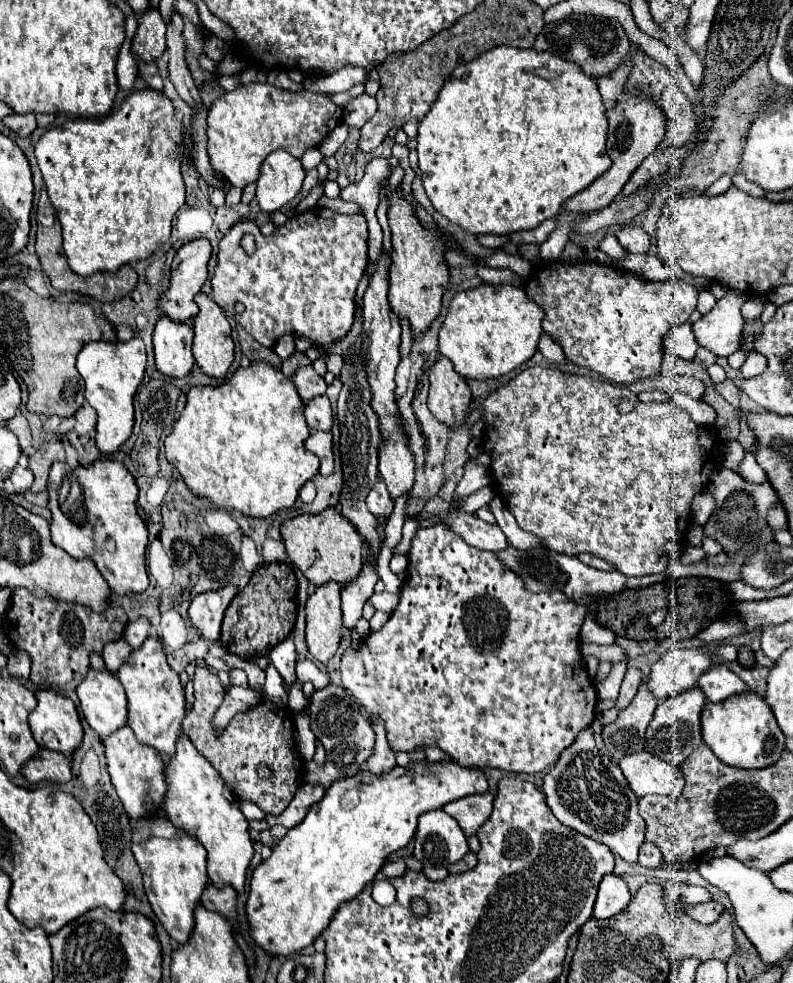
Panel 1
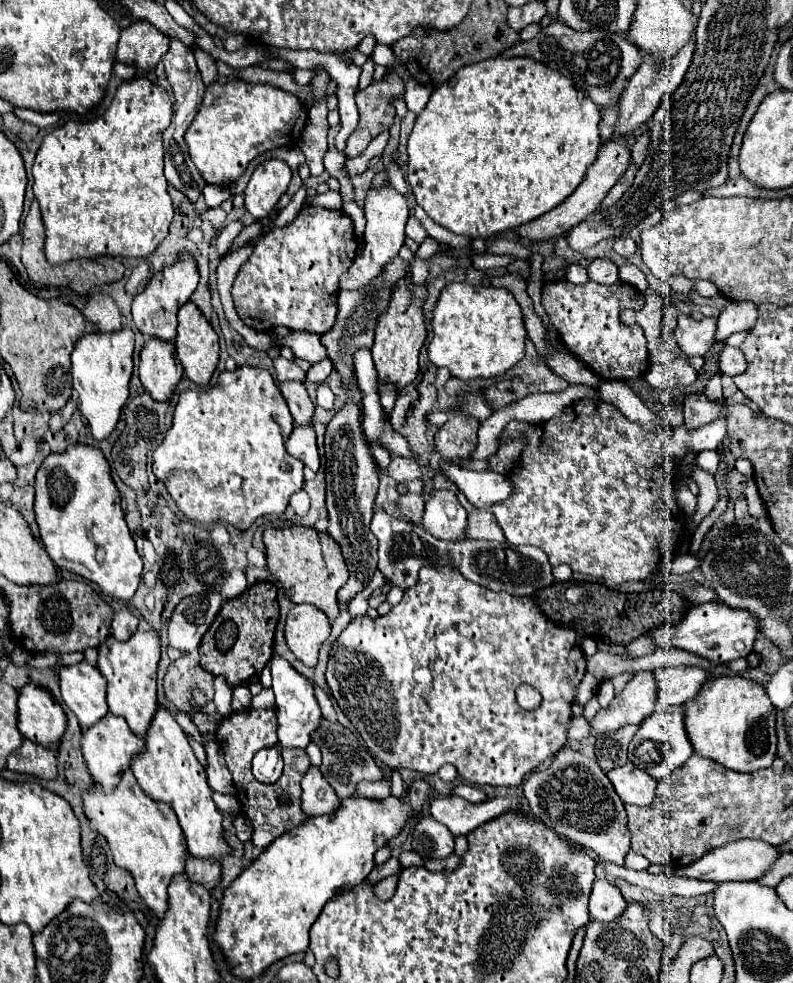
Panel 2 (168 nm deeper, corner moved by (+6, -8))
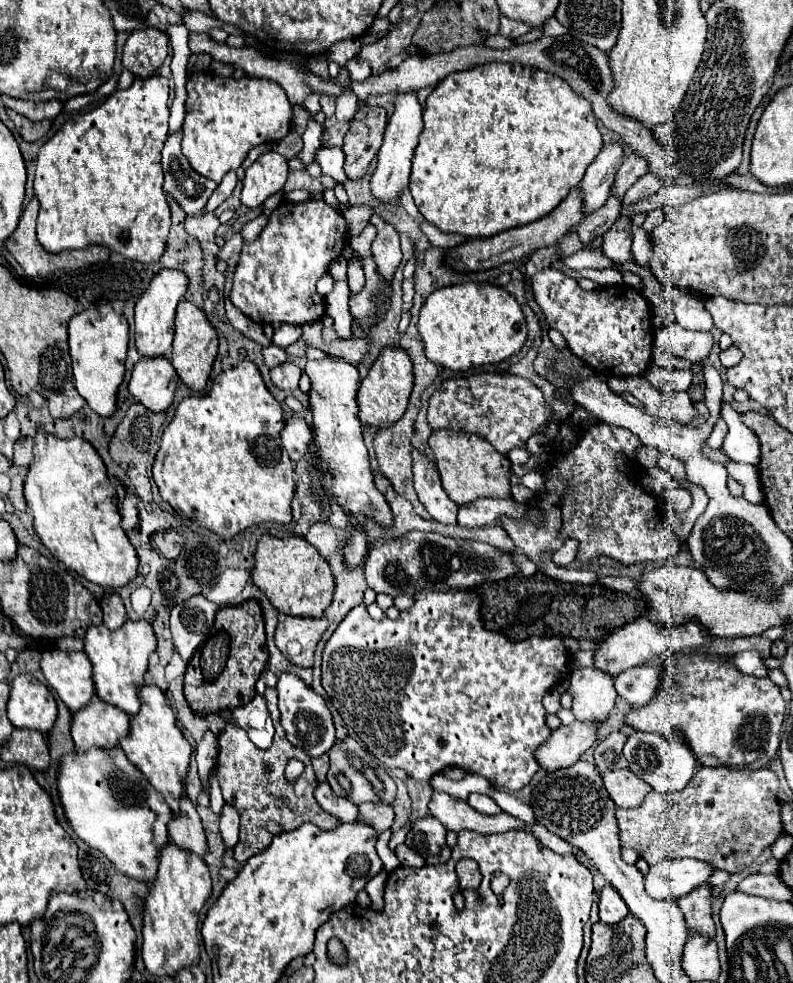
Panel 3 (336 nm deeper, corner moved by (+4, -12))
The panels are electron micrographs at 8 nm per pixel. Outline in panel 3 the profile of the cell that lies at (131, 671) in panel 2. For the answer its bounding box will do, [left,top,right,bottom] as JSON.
[83,620,157,714]

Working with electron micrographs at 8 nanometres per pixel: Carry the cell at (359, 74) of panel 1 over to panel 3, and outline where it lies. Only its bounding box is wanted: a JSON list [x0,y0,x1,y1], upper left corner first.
[347,58,371,82]

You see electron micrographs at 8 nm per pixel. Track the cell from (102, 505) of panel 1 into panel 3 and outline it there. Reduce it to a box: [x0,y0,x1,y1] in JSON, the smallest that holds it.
[23,428,139,588]

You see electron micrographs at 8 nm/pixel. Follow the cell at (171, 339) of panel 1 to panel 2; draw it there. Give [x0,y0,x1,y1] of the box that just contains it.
[139,338,183,402]

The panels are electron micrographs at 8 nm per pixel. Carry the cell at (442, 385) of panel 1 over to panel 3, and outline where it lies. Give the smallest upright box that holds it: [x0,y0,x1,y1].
[429,430,511,506]

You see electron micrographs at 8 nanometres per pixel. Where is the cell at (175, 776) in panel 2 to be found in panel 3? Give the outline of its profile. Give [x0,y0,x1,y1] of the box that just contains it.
[121,684,193,812]

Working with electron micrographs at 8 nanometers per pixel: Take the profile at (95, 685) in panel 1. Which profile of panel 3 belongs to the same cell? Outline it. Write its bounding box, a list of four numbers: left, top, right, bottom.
[39,648,95,712]

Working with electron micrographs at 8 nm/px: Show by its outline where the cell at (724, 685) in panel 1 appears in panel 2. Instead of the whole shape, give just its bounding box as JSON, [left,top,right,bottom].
[655,666,707,712]

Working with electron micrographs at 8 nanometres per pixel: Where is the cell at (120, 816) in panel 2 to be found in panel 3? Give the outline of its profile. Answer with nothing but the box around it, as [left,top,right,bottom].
[57,746,171,882]

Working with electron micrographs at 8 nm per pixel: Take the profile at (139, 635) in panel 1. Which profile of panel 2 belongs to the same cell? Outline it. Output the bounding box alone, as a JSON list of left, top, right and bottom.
[111,610,139,642]

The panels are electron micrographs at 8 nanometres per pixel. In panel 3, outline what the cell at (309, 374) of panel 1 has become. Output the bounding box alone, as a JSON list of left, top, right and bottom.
[263,344,287,368]

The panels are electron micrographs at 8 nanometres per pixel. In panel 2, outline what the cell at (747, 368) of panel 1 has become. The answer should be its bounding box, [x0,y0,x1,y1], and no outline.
[719,346,745,376]

